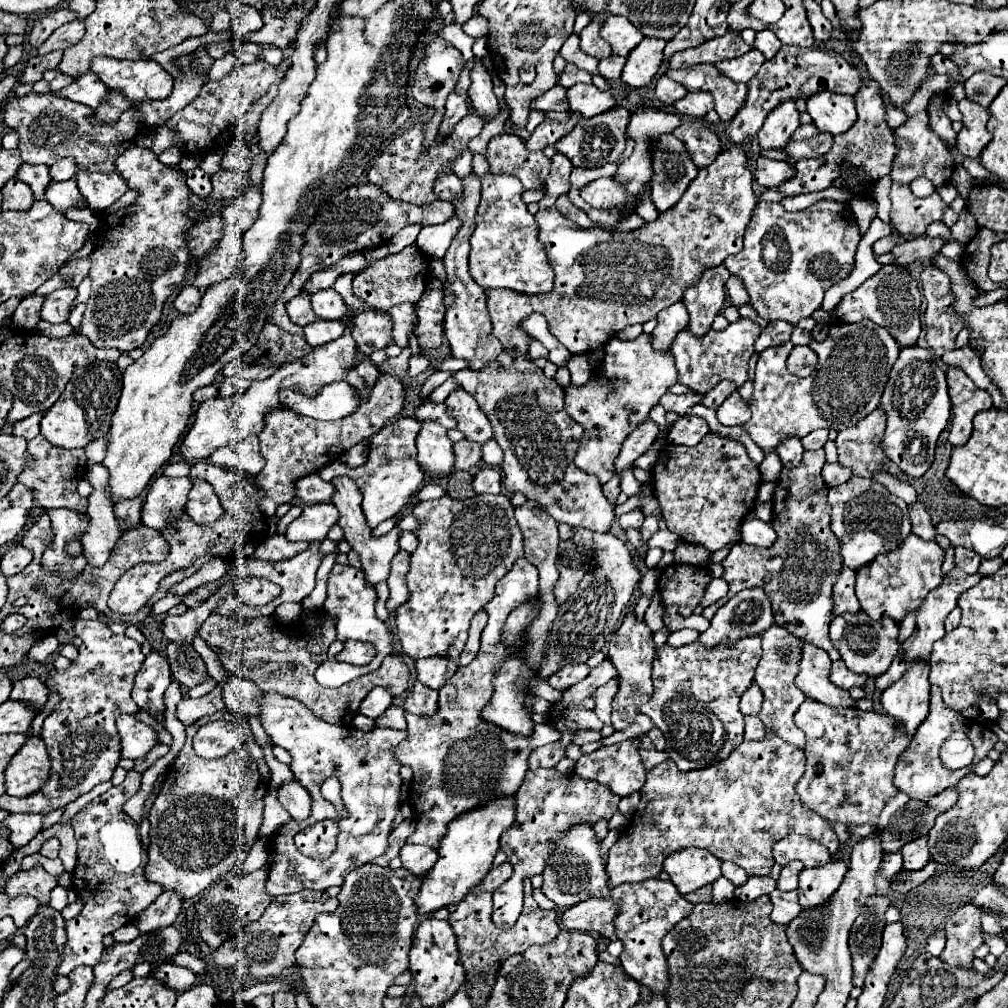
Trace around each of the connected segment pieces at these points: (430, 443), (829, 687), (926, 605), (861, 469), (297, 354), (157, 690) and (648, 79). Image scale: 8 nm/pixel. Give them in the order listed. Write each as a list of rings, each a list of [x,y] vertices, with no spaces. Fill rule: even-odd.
[[[424,420],[416,438],[416,446],[418,446],[418,462],[426,472],[444,478],[448,476],[450,470],[454,470],[452,442],[446,436],[444,426],[432,420]]]
[[[804,642],[800,672],[796,676],[796,686],[812,700],[818,700],[828,706],[842,706],[852,708],[856,706],[856,700],[850,696],[848,690],[838,688],[828,678],[828,668],[832,660],[828,654],[820,648],[814,648],[812,644]]]
[[[952,568],[952,570],[944,576],[942,584],[940,584],[938,588],[934,588],[934,590],[926,596],[926,600],[920,604],[920,608],[918,608],[918,614],[916,614],[916,630],[914,630],[914,634],[902,644],[902,650],[904,650],[904,654],[906,654],[906,660],[916,660],[916,658],[920,658],[920,656],[924,656],[924,658],[930,656],[932,644],[934,644],[936,640],[940,640],[940,638],[946,634],[946,632],[944,632],[944,620],[946,620],[946,616],[956,608],[958,596],[960,596],[962,592],[966,592],[968,588],[976,586],[976,584],[980,582],[980,578],[982,578],[982,576],[978,576],[978,574],[960,572],[960,568]]]
[[[878,408],[860,420],[854,428],[846,428],[838,432],[836,448],[840,466],[852,468],[856,476],[870,478],[872,472],[882,470],[882,462],[886,454],[880,448],[882,436],[886,428],[886,414]]]
[[[268,322],[264,326],[264,332],[260,332],[256,346],[248,350],[244,364],[242,358],[236,358],[236,374],[248,380],[264,380],[272,376],[276,368],[280,368],[280,364],[302,358],[306,350],[310,352],[312,348],[302,336],[292,336]]]
[[[154,650],[146,656],[140,672],[136,674],[136,684],[132,690],[132,698],[140,710],[150,714],[164,712],[164,690],[170,686],[172,674],[168,660],[162,652]]]
[[[644,38],[628,56],[628,62],[622,70],[622,84],[626,88],[644,88],[650,86],[658,74],[658,68],[664,60],[662,50],[666,42],[660,38]]]

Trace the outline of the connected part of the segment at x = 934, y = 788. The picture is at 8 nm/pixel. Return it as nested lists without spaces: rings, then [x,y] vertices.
[[[932,686],[932,700],[930,700],[928,720],[924,720],[924,722],[918,726],[916,734],[912,736],[910,746],[900,754],[900,760],[898,760],[898,764],[896,764],[894,786],[896,786],[900,792],[904,792],[904,794],[908,794],[910,798],[916,798],[916,800],[928,800],[928,798],[932,798],[934,794],[942,792],[944,788],[956,786],[956,784],[960,782],[960,778],[964,778],[964,776],[968,774],[968,770],[974,770],[974,766],[976,766],[982,758],[986,758],[988,750],[992,750],[994,744],[998,742],[996,734],[994,734],[990,728],[978,730],[978,726],[976,726],[976,758],[974,758],[974,762],[972,762],[970,766],[962,768],[962,770],[956,770],[956,772],[946,770],[946,768],[940,764],[940,758],[938,758],[940,744],[954,732],[954,728],[968,734],[970,726],[972,726],[970,720],[966,720],[960,712],[954,712],[954,710],[946,708],[946,704],[942,702],[942,696],[940,696],[940,688]]]

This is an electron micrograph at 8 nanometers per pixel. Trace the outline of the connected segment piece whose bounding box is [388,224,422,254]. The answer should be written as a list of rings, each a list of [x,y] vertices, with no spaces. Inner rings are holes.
[[[412,224],[412,226],[408,226],[408,228],[402,228],[402,230],[388,242],[388,250],[390,250],[390,254],[398,254],[398,252],[404,250],[406,246],[414,244],[414,240],[416,240],[420,228],[422,228],[420,224]]]

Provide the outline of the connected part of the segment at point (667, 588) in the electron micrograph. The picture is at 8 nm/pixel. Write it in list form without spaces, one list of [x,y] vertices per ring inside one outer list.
[[[674,562],[660,574],[658,592],[664,606],[678,604],[678,612],[682,616],[690,616],[700,604],[710,580],[712,576],[708,568]]]

